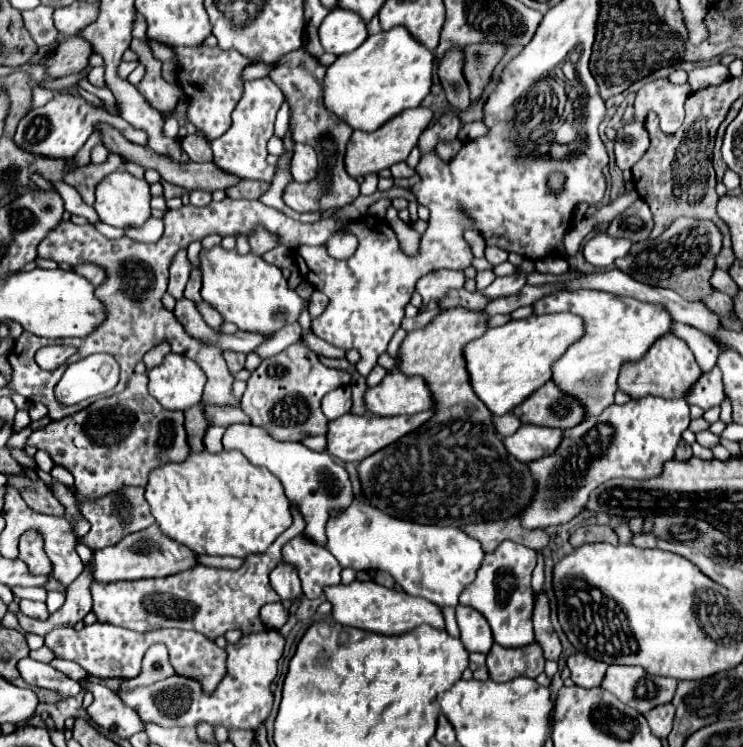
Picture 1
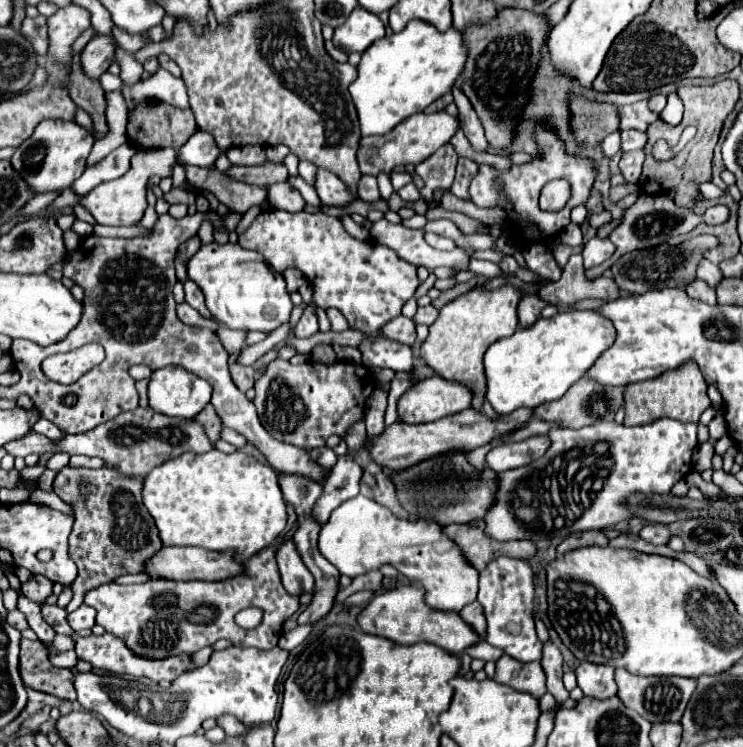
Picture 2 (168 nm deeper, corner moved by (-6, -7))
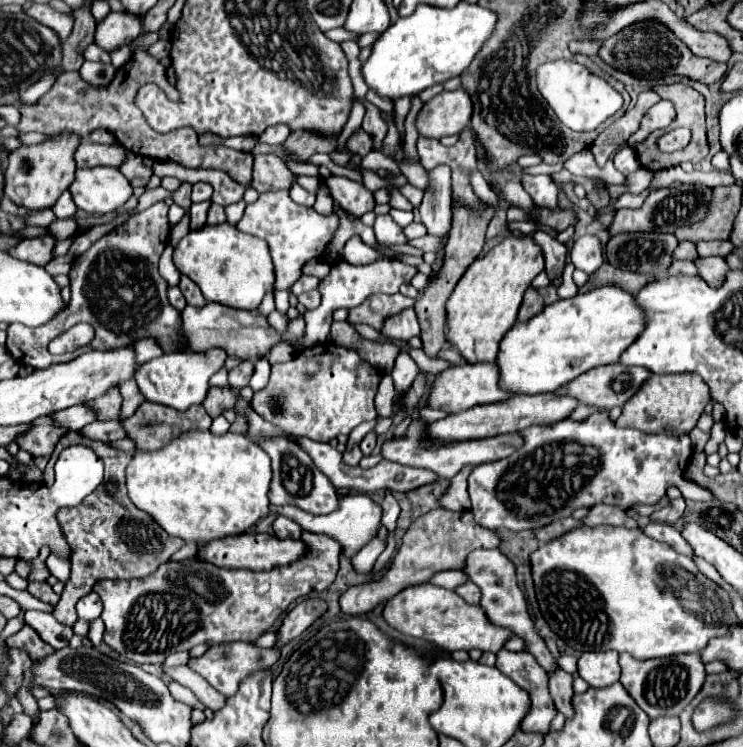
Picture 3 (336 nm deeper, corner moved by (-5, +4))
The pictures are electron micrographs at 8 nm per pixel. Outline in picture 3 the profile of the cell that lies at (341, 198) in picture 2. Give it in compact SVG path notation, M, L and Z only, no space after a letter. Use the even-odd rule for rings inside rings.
M332 176L326 182L328 182L328 188L330 188L334 200L348 214L360 218L362 214L366 214L366 212L370 212L374 208L374 196L362 184L352 182L348 178L340 178L340 176Z

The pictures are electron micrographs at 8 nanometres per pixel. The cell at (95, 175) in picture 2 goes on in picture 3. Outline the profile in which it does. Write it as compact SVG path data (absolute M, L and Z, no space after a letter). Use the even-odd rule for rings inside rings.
M68 190L58 198L58 204L54 204L52 210L54 210L54 214L56 214L58 218L74 218L76 212L78 212L76 204L70 200L70 192L68 192Z

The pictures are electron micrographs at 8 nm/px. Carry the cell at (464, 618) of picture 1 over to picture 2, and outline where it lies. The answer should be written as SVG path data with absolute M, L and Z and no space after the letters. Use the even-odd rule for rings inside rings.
M475 601L475 603L469 603L467 607L463 607L459 615L461 615L461 619L463 619L467 625L471 625L471 629L473 629L481 639L485 639L485 635L487 635L487 623L485 623L483 607L479 607L477 601Z

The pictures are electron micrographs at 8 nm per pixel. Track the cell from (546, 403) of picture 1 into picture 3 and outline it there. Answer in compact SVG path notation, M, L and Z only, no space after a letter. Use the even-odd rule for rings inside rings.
M620 362L606 364L566 384L564 394L582 400L582 404L610 410L614 406L624 406L650 376L650 370L642 366L624 366Z

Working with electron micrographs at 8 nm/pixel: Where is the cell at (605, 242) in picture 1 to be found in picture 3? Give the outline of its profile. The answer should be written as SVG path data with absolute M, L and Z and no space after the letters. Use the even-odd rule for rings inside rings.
M582 236L574 242L572 250L570 250L570 258L574 268L586 272L586 274L594 274L604 258L602 258L602 244L596 236Z

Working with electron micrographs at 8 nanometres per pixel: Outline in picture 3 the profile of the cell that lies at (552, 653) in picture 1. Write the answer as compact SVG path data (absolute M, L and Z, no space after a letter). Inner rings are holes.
M558 668L552 676L550 676L550 694L552 700L558 708L558 712L562 712L566 718L574 716L574 708L572 708L572 676L568 672L564 672L562 668Z

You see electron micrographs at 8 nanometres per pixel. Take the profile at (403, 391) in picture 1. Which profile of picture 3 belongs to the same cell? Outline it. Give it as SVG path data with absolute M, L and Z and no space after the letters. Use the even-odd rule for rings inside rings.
M476 362L464 366L452 366L440 372L430 386L430 408L442 408L446 412L462 412L480 404L494 404L512 398L514 394L498 386L498 364L496 362Z

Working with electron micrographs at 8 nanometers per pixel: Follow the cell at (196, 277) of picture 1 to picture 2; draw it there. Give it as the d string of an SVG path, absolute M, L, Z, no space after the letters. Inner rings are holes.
M191 279L185 281L185 301L187 301L193 309L197 309L203 317L209 317L209 319L211 319L211 313L209 313L207 305L205 305L205 295L203 295L203 291L199 289L197 283L191 283Z

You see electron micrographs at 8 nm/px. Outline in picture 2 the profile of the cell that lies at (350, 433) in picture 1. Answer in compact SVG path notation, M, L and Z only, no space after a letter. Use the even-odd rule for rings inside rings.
M465 409L455 415L431 421L431 423L407 425L407 423L395 421L393 425L387 425L385 431L381 435L377 435L375 439L367 437L365 449L369 449L369 453L377 465L389 467L389 469L403 469L403 467L411 467L423 459L441 455L445 451L453 451L453 449L473 451L473 449L489 443L493 437L501 437L501 435L511 433L513 429L517 429L519 425L529 421L531 413L533 411L519 409L519 411L513 411L513 415L505 415L505 417L499 417L497 421L489 421L485 417L485 413L479 413L475 409Z

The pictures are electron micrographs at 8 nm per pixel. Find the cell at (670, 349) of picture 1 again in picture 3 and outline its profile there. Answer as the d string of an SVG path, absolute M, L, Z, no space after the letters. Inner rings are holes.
M652 374L650 380L636 392L636 396L624 404L622 414L614 424L618 428L636 428L646 434L660 434L664 430L670 430L674 436L682 436L682 434L688 434L696 426L708 402L710 402L710 392L706 384L700 380L700 376L694 376L694 374L656 376Z

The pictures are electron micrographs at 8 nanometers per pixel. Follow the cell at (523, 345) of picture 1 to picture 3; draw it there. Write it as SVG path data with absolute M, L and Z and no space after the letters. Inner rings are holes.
M602 286L594 288L586 294L578 294L570 300L558 300L546 306L540 314L530 318L528 322L516 322L514 328L504 336L498 352L498 366L502 376L502 388L510 388L514 394L542 394L554 392L560 386L572 382L580 374L588 372L590 368L602 364L618 362L620 354L644 332L646 328L646 314L634 296L618 286Z

